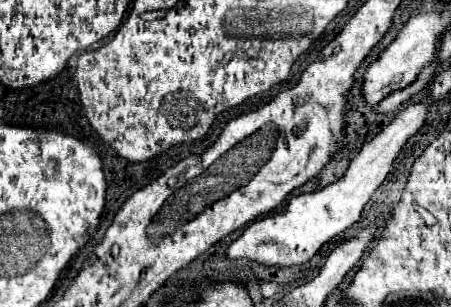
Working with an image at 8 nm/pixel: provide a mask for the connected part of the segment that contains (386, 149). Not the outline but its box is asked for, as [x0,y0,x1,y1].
[226,100,430,268]

